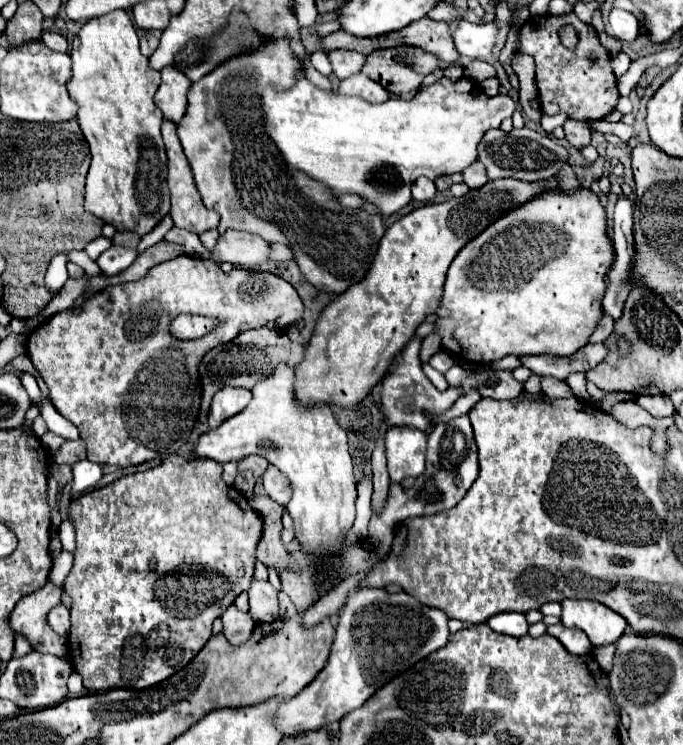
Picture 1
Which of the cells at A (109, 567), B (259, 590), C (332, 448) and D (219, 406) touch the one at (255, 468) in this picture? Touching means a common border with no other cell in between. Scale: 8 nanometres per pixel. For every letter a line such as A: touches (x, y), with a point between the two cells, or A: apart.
A: touches (240, 492)
B: apart
C: touches (254, 455)
D: apart

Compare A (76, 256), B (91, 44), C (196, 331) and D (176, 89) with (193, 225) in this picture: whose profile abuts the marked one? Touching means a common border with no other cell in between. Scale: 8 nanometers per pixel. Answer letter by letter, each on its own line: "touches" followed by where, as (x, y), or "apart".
A: apart
B: touches (167, 166)
C: apart
D: touches (170, 120)

